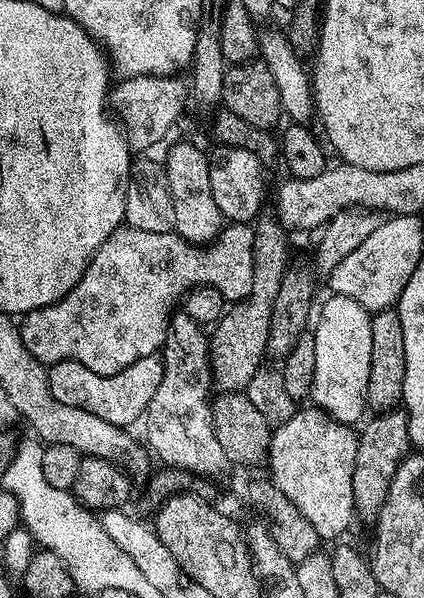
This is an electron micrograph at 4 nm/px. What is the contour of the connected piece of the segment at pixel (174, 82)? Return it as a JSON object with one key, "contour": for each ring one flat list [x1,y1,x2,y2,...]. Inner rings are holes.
{"contour":[[143,75,121,78,110,93,110,107,122,124,133,152,144,153,150,145,169,138,168,130,180,119,190,103,190,87,176,75],[116,110,116,111,115,111]]}

